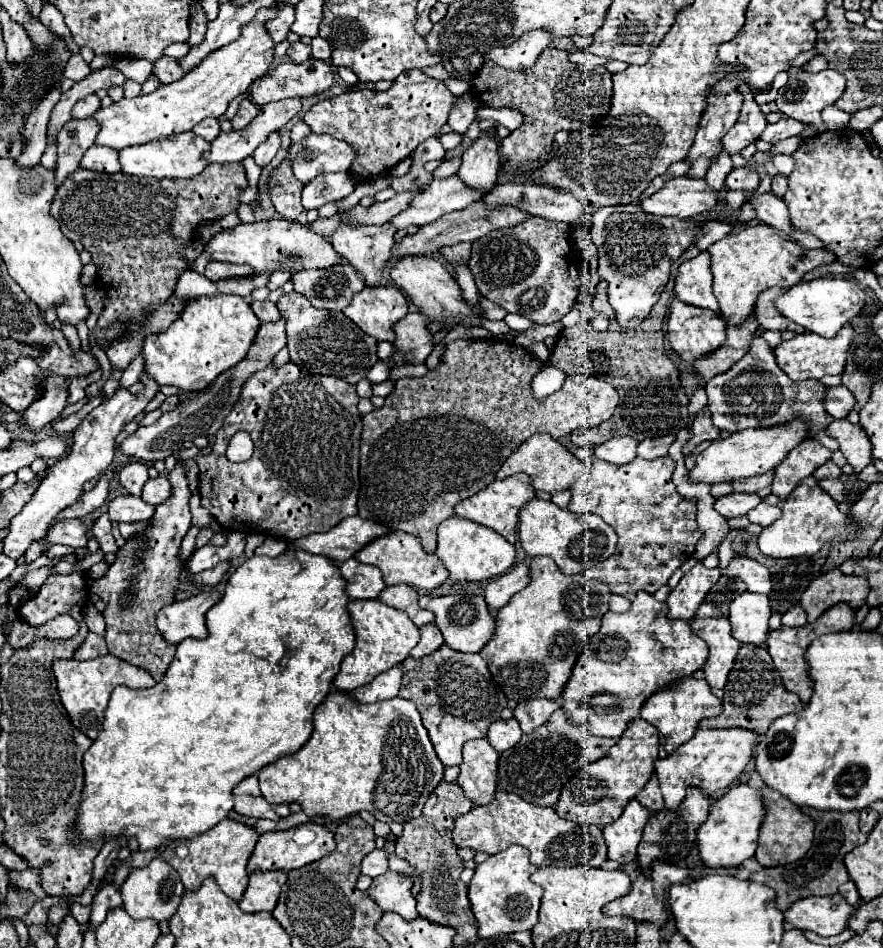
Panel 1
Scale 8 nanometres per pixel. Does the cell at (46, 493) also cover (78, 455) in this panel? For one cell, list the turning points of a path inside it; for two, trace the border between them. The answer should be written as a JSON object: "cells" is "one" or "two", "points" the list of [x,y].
{"cells":"one","points":[[66,479]]}

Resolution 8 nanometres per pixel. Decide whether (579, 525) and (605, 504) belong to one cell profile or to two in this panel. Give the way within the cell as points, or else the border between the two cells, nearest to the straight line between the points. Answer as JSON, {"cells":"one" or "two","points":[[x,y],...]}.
{"cells":"two","points":[[568,509],[580,515],[598,514],[615,530],[618,536],[615,553],[585,573]]}

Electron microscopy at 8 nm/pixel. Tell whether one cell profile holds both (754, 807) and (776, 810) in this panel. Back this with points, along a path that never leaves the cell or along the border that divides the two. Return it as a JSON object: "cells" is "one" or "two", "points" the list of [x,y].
{"cells":"two","points":[[755,857],[758,848],[760,829],[767,815],[765,799],[763,793],[761,792],[761,789]]}

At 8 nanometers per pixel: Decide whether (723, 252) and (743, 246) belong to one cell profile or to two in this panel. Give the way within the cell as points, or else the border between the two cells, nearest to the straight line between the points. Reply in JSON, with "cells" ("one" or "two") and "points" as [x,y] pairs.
{"cells":"one","points":[[737,262]]}

